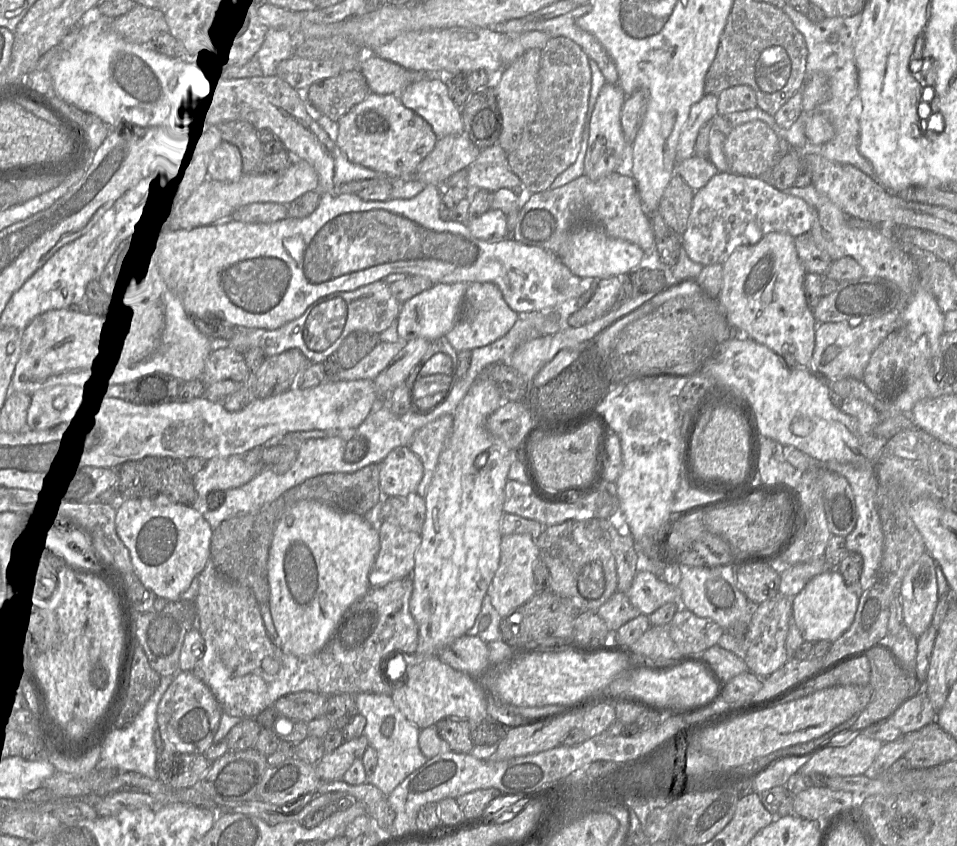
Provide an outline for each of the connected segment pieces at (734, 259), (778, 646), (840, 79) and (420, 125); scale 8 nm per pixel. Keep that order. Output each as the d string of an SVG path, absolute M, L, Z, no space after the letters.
M780 232L765 235L754 245L737 247L723 264L723 286L717 308L726 316L730 337L741 335L765 345L779 356L791 354L799 365L807 367L815 347L817 321L809 307L804 291L807 272L795 247L795 238Z
M779 595L761 604L753 605L753 613L744 638L738 639L725 631L719 638L717 645L740 657L747 664L750 672L765 678L781 668L790 659L785 642L791 611L791 598Z
M788 3L782 9L791 19L794 26L803 35L808 50L806 72L807 76L814 73L824 74L829 81L829 98L816 107L827 116L834 127L834 137L823 144L819 152L827 159L838 163L849 164L864 174L874 177L872 164L859 151L860 125L862 102L859 95L858 71L855 62L855 38L862 21L862 14L848 17L826 17L823 21L814 23L806 14L795 10Z
M369 93L333 127L334 141L354 164L384 174L389 180L413 178L419 164L432 152L438 138L431 125L404 106L397 94Z

